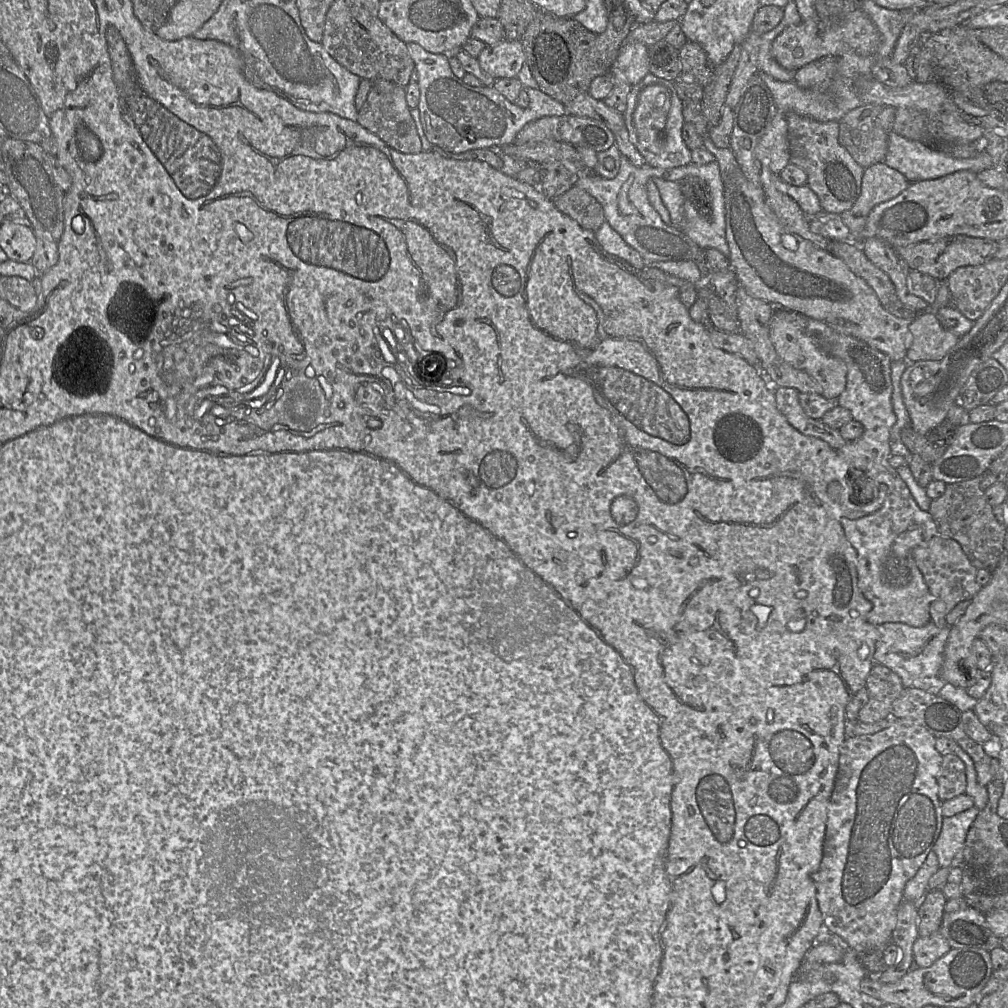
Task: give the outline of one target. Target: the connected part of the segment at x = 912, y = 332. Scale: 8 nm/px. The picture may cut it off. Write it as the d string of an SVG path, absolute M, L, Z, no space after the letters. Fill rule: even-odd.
M919 312L909 325L906 360L940 360L955 346L960 337L943 328L935 314Z

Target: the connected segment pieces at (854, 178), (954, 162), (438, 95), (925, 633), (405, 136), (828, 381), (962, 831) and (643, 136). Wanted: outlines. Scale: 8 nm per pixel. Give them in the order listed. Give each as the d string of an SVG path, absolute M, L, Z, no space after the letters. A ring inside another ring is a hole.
M795 113L786 114L790 163L800 167L807 174L807 184L817 195L825 212L841 215L857 200L864 174L850 153L839 142L839 122L818 122Z
M893 130L888 131L888 150L883 163L900 172L910 183L933 180L959 171L973 171L977 173L994 167L990 155L985 151L980 151L971 158L955 158L932 144L905 138Z
M421 54L416 73L420 90L418 110L428 141L452 153L474 149L498 149L514 143L519 131L528 123L545 116L566 114L565 105L541 90L527 88L529 106L521 108L507 100L491 86L473 87L451 71L449 54Z
M932 621L922 627L891 622L876 626L879 639L873 657L875 664L882 664L894 671L904 687L918 688L937 695L946 683L941 677L941 668L951 626L939 628Z
M394 86L392 91L382 92L372 87L367 100L358 111L356 122L397 151L411 154L420 153L422 152L422 143L406 102L405 88Z
M776 308L770 320L770 339L778 356L796 369L806 372L822 388L822 396L837 399L847 383L847 366L840 358L828 355L806 332L810 317L785 308Z
M976 806L951 817L944 817L940 835L932 851L937 855L940 868L952 864L963 850L968 831L979 814Z
M648 73L638 84L632 86L622 114L629 139L644 157L645 163L654 168L672 169L691 163L691 150L682 138L685 124L682 101L673 81Z

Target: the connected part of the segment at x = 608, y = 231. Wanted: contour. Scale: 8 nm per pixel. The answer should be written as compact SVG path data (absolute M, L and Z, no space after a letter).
M606 220L595 231L595 237L602 249L610 255L626 261L636 269L642 270L645 268L645 262L640 254L629 246Z

